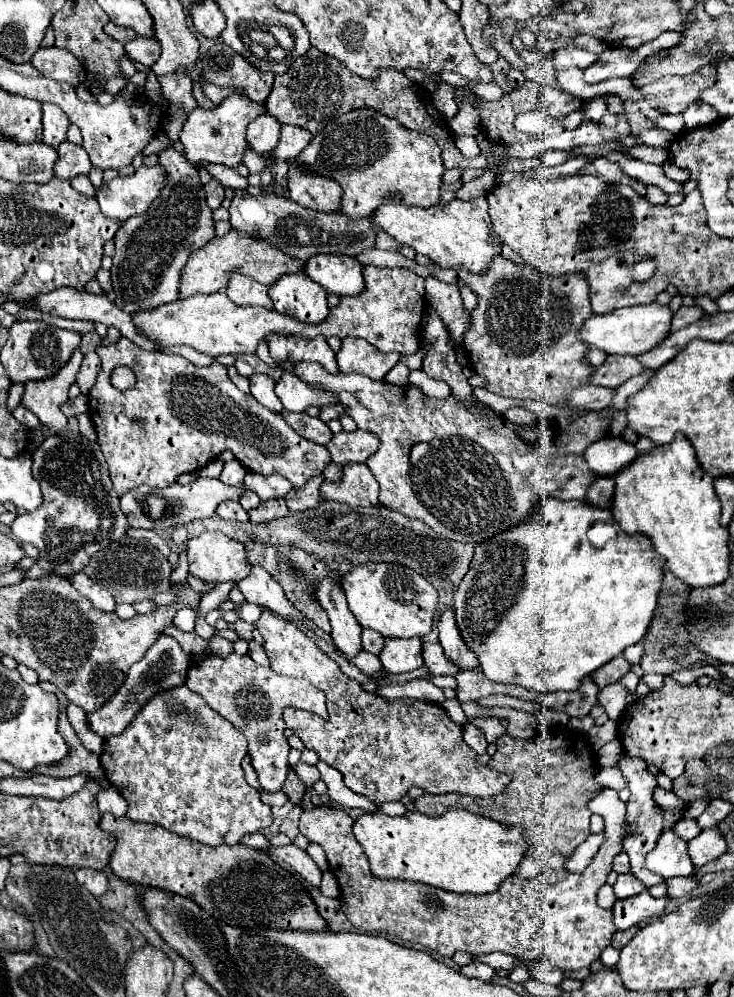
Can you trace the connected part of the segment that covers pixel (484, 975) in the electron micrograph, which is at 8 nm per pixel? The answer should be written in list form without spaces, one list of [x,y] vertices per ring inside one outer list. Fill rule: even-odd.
[[[472,961],[472,963],[464,965],[460,969],[460,973],[466,975],[466,977],[472,977],[472,979],[480,979],[480,981],[492,981],[492,977],[494,977],[496,971],[492,967],[488,967],[488,965],[484,965],[484,963]]]

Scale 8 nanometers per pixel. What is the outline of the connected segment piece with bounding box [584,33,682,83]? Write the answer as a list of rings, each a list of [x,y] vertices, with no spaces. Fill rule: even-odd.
[[[662,33],[658,41],[646,43],[640,49],[612,49],[608,47],[602,55],[600,61],[590,65],[584,71],[584,81],[586,83],[600,83],[606,79],[614,77],[632,77],[634,71],[644,63],[648,55],[652,55],[660,47],[672,47],[678,43],[682,35],[680,33]]]

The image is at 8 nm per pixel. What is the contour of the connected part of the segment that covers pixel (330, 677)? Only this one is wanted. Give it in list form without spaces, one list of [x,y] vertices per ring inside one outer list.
[[[262,611],[260,619],[256,621],[256,629],[264,637],[264,649],[270,659],[270,667],[288,677],[298,677],[314,683],[318,689],[322,689],[328,697],[328,717],[318,717],[308,711],[298,709],[286,709],[284,721],[286,727],[290,727],[306,745],[306,749],[312,749],[318,753],[322,761],[326,761],[330,767],[338,769],[344,777],[344,785],[350,787],[354,793],[366,795],[374,803],[382,805],[386,801],[400,801],[410,787],[424,787],[426,793],[464,793],[470,797],[492,797],[496,793],[502,793],[510,781],[510,777],[504,777],[504,773],[492,771],[486,765],[476,763],[476,753],[462,741],[462,727],[452,723],[444,709],[436,703],[420,701],[420,699],[382,699],[374,693],[366,693],[362,685],[354,679],[348,679],[340,667],[324,655],[312,639],[308,639],[298,627],[292,623],[286,623],[282,617],[272,615],[272,611]]]

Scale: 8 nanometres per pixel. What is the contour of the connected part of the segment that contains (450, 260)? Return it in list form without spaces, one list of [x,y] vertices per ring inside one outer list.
[[[486,197],[458,201],[452,199],[448,205],[438,207],[408,207],[402,203],[384,203],[374,211],[374,223],[390,233],[398,243],[412,247],[416,253],[426,255],[442,269],[466,269],[476,275],[484,275],[490,261],[500,255],[500,239],[492,231],[488,217]]]

